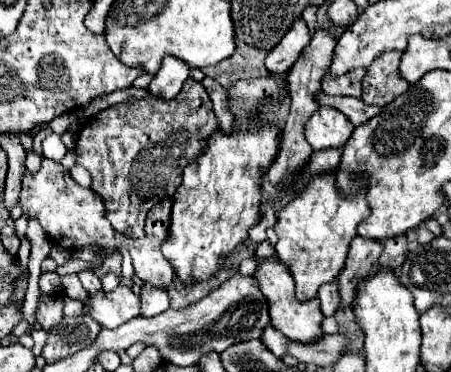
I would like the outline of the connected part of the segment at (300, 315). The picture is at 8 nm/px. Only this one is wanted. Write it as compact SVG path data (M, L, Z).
M277 256L259 258L259 266L257 266L253 278L259 282L259 290L267 298L271 326L275 326L287 338L297 340L297 342L315 342L321 336L323 314L319 310L319 300L315 298L311 302L299 302L295 298L295 292L293 292L295 290L295 280L291 278L287 266L283 266L283 262Z

